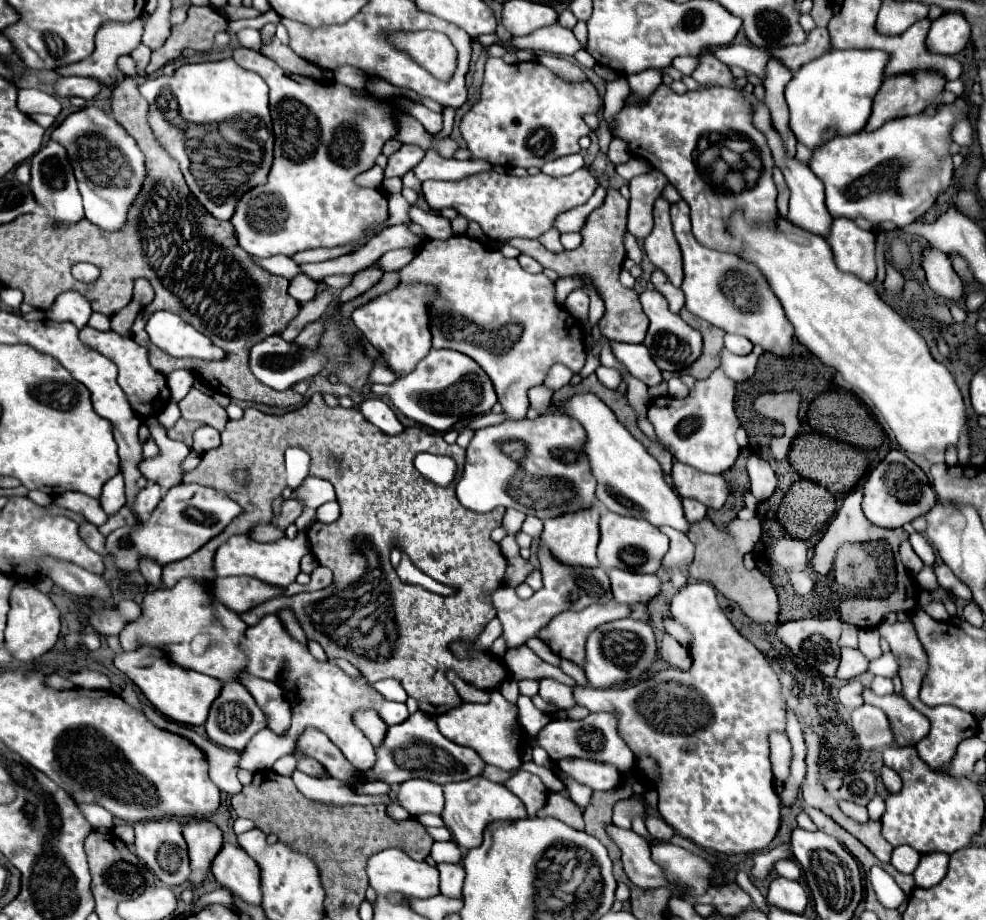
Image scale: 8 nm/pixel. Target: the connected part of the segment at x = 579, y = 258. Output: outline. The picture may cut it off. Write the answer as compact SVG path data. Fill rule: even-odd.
M609 189L605 203L587 217L587 223L581 229L581 235L583 235L581 247L577 247L573 251L551 253L537 239L509 239L507 245L517 247L521 253L533 257L543 267L549 267L549 269L557 271L559 277L579 277L581 281L587 279L605 303L605 315L599 321L601 335L611 339L611 341L643 343L647 327L649 327L649 319L641 309L639 295L635 293L635 289L627 289L619 281L621 265L625 261L623 235L627 231L627 211L629 211L629 201L619 191Z

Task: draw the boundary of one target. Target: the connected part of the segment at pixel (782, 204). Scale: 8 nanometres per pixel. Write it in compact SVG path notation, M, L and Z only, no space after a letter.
M777 167L773 169L773 181L775 181L777 191L779 191L779 195L777 195L777 211L779 211L781 217L787 217L787 209L789 209L789 189L787 189L785 179L783 179L783 173Z

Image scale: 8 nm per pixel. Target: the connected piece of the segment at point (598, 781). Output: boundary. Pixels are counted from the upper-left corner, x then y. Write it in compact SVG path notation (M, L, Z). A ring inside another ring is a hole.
M561 759L559 769L573 775L579 783L589 785L591 789L601 789L601 791L609 791L609 789L617 789L623 783L621 773L611 767L605 765L601 761L585 761L585 759Z

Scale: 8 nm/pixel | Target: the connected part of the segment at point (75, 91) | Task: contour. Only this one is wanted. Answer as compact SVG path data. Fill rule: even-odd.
M61 77L55 81L55 91L59 97L83 97L83 99L95 99L99 91L103 89L103 83L99 83L93 77Z

